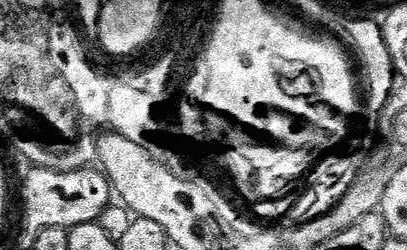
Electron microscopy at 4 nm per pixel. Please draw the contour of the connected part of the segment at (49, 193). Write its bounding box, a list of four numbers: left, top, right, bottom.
[22,167,112,234]

